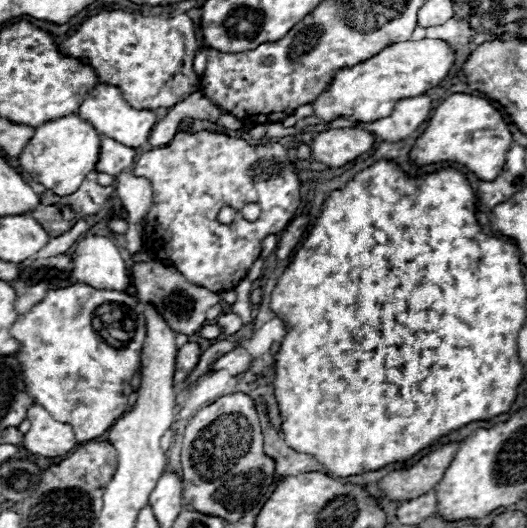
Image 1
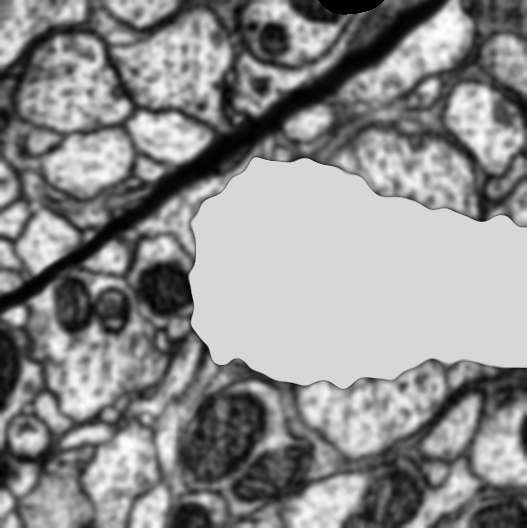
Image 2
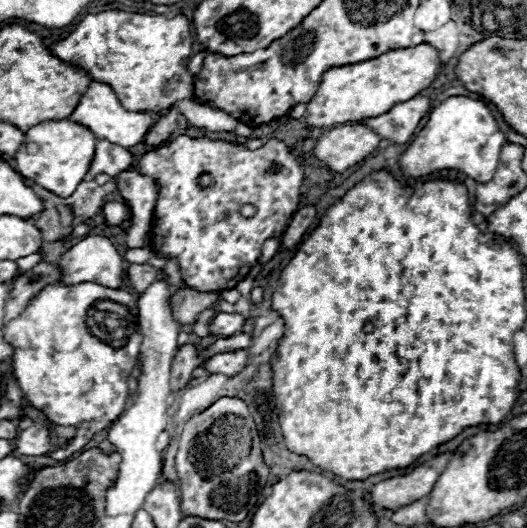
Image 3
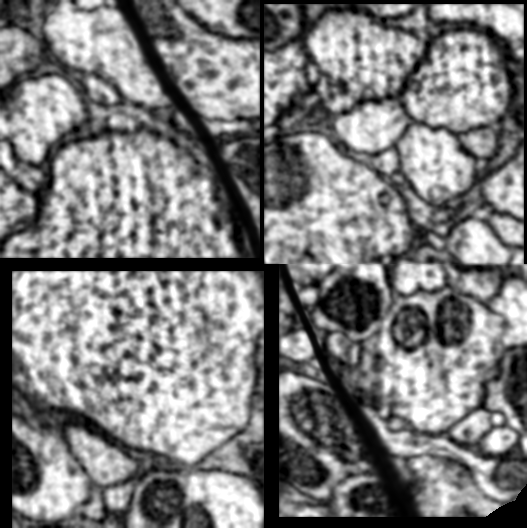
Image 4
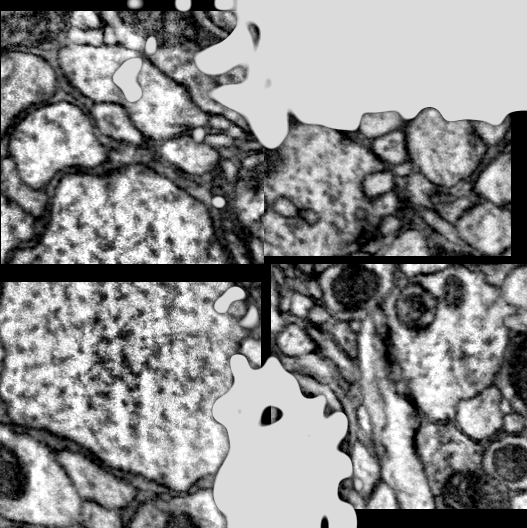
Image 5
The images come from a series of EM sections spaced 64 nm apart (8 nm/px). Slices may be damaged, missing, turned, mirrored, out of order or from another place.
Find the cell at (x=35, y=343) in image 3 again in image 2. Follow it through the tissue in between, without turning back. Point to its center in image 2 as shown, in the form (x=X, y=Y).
(x=86, y=366)

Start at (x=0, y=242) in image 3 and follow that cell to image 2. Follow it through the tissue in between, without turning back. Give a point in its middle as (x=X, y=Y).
(x=48, y=236)

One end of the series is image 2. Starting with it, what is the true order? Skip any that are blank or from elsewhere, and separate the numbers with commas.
2, 4, 5, 1, 3

